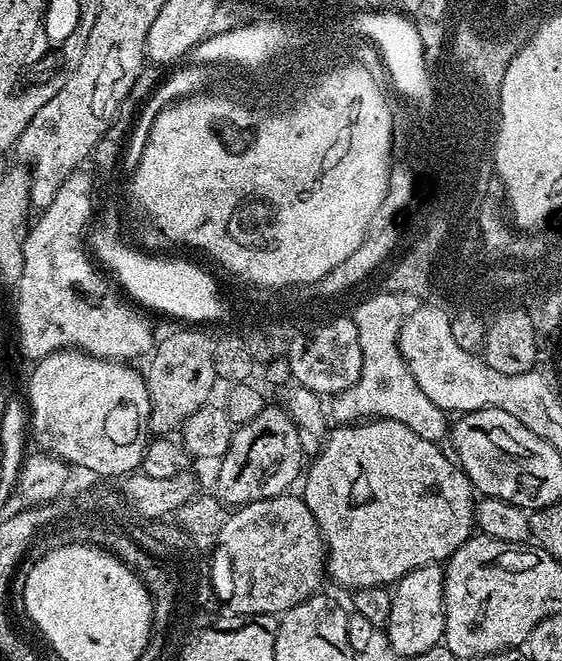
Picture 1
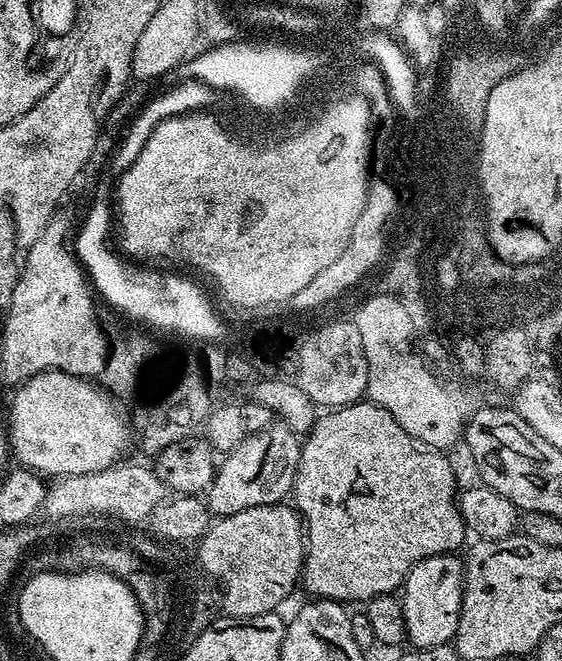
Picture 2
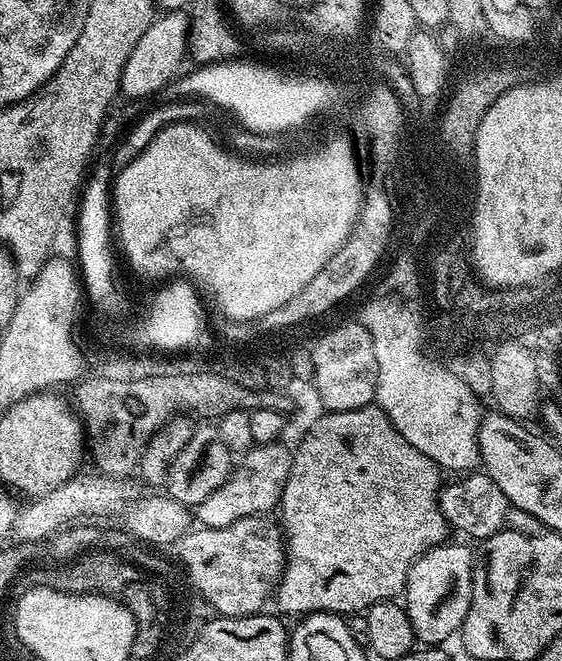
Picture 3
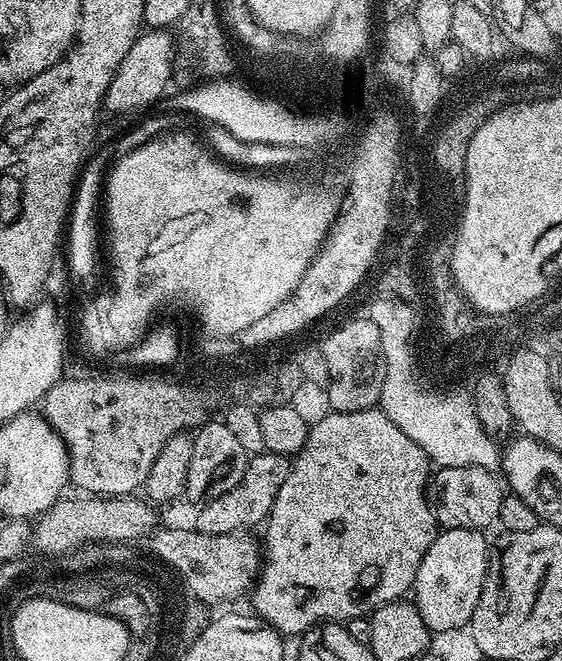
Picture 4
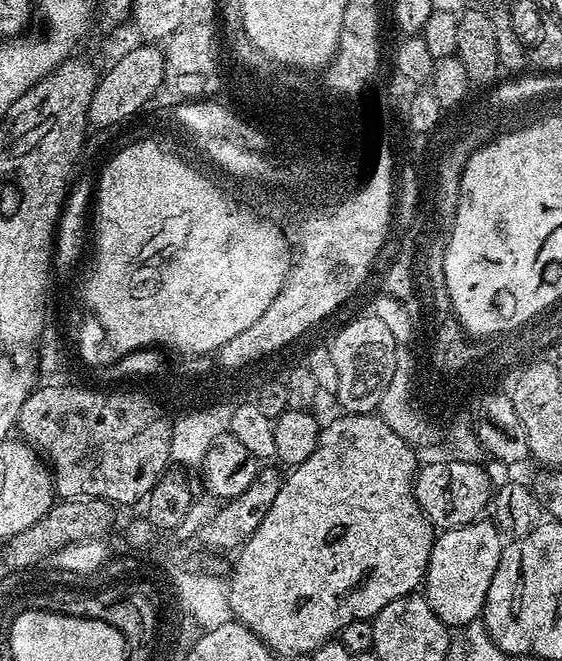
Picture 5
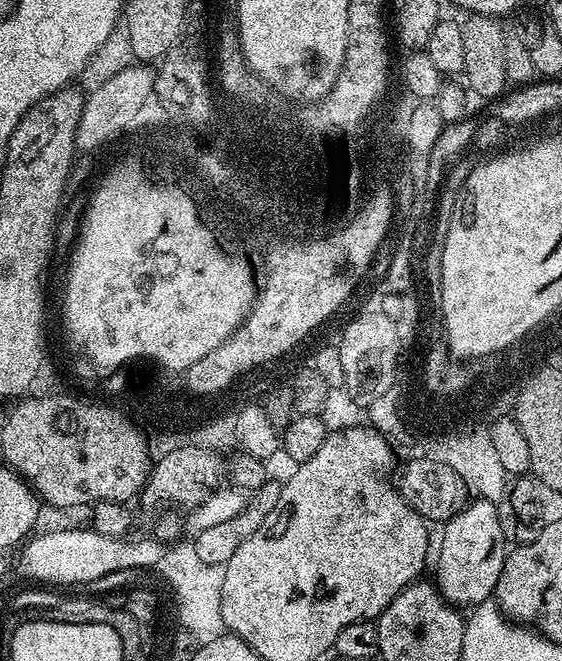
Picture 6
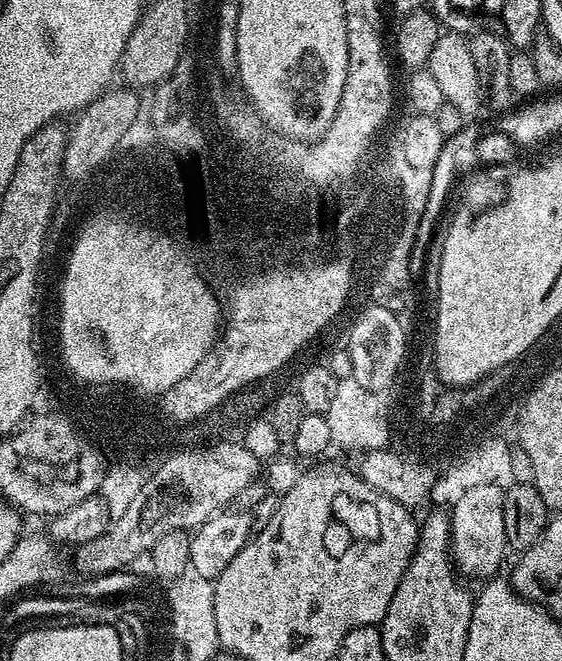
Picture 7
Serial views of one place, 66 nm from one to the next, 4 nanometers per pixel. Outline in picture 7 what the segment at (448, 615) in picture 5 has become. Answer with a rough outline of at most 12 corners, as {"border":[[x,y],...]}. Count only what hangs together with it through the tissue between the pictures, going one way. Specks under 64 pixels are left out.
{"border":[[476,483],[452,517],[452,563],[487,582],[509,551],[505,489]]}

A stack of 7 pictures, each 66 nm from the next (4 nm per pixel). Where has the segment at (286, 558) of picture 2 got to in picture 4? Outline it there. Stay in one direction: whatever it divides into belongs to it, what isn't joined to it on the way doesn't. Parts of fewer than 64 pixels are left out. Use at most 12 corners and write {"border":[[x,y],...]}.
{"border":[[184,528],[151,533],[200,595],[251,593],[257,537]]}

